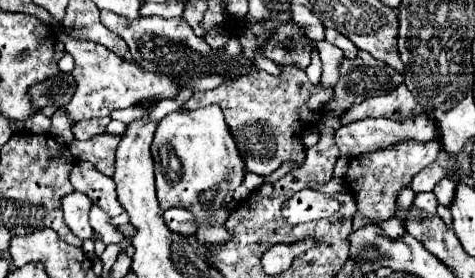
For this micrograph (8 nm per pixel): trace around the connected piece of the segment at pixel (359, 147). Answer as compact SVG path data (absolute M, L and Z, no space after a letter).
M413 115L413 117L407 117L405 121L393 119L393 117L361 119L361 121L353 121L341 129L337 129L337 133L335 133L335 143L341 151L341 155L347 159L359 157L361 153L373 153L377 149L385 149L389 145L397 145L401 141L411 141L411 139L421 141L421 143L427 143L427 141L439 141L441 143L439 129L429 115Z

